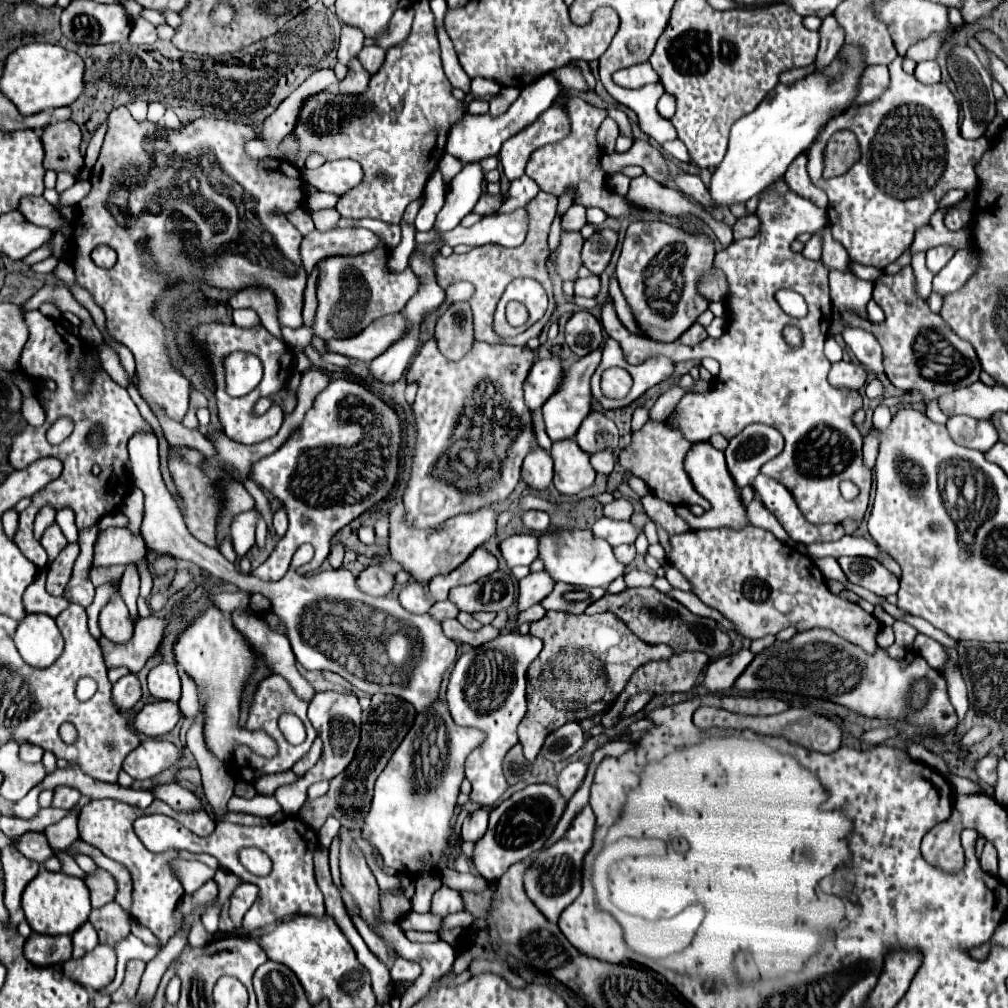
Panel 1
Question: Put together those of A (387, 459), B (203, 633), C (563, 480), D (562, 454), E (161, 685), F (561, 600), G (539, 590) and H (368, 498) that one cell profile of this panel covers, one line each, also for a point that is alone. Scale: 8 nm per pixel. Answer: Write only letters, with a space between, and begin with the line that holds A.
A H
B
C D
E
F
G

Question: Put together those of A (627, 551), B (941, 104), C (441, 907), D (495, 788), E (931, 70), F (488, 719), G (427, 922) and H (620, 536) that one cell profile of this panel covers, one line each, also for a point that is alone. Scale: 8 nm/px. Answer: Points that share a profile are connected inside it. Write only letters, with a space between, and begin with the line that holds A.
A
B
C
D F
E
G
H

